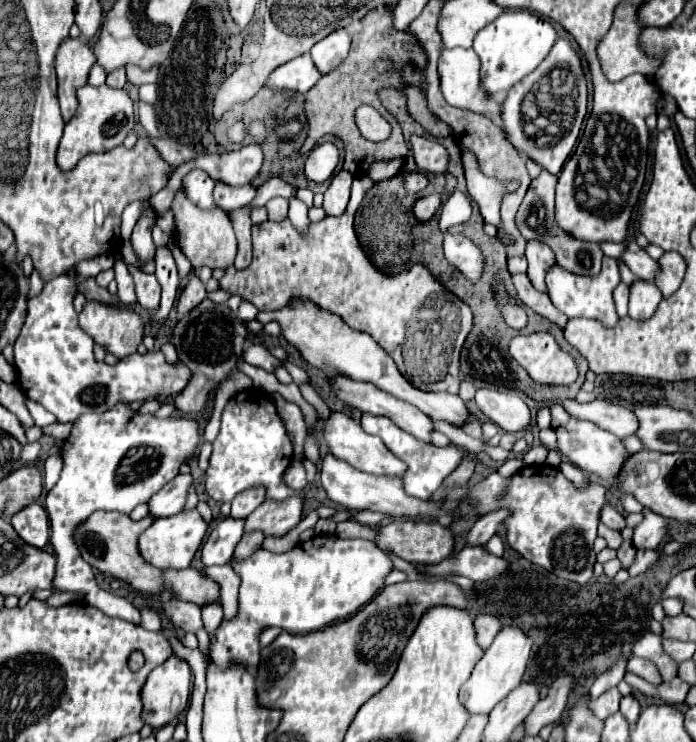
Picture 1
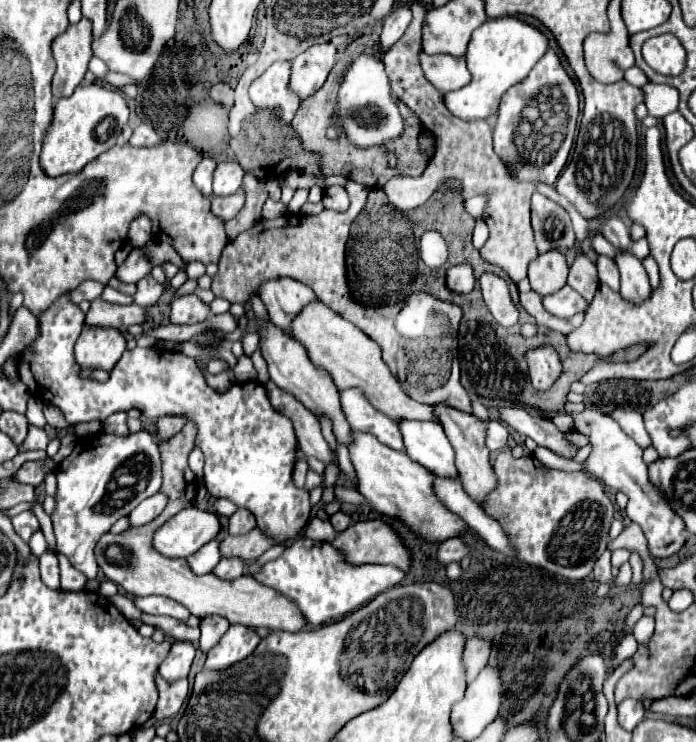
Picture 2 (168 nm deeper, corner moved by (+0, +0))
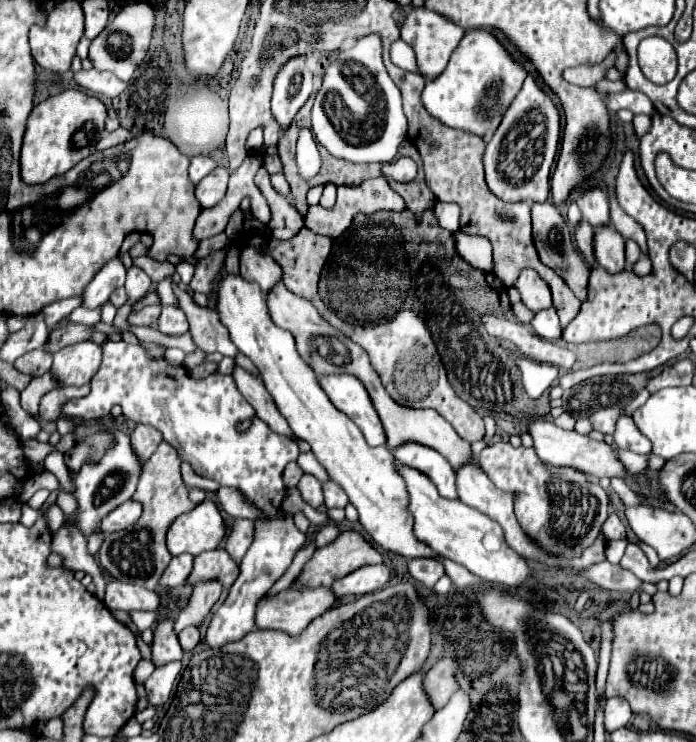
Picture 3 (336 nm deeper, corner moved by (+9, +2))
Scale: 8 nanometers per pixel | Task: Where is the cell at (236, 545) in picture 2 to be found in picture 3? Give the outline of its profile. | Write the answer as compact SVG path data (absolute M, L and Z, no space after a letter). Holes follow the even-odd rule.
M217 548L215 552L203 552L195 558L193 570L185 584L195 586L201 580L217 580L221 582L223 590L227 590L233 586L237 576L239 576L239 566L231 560L231 556L227 556L223 548Z

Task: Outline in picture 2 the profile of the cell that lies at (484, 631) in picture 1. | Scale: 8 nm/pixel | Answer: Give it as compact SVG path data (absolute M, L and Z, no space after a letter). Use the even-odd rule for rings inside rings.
M474 636L466 642L466 648L464 648L464 662L466 662L466 678L468 682L472 682L472 678L476 678L476 674L488 664L488 658L490 658L490 652L492 652L492 646L494 642L490 638L480 638L480 636Z

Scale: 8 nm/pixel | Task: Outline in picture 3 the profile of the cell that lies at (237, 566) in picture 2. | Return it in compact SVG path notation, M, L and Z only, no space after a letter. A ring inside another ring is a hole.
M209 580L207 584L197 584L193 588L191 598L183 606L179 618L175 620L175 632L181 632L187 626L199 628L205 622L205 618L209 616L213 604L219 600L219 596L221 596L221 588L219 588L219 584L215 584L215 580Z

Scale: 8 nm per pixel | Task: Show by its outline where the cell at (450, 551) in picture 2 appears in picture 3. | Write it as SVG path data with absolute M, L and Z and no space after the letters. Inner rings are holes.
M419 558L419 560L409 560L407 570L411 574L411 578L427 588L433 588L435 582L445 574L443 566L437 560L427 560L427 558Z

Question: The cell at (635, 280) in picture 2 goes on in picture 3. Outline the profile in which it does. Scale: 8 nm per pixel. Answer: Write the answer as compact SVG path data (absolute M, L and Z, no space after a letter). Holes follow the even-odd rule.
M613 224L595 228L593 252L595 262L607 272L615 274L625 268L625 238L613 228Z

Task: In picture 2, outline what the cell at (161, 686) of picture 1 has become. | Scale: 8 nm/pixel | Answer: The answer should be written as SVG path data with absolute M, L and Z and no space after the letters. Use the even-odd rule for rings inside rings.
M174 642L168 658L160 664L160 676L166 682L176 682L180 678L186 678L190 672L194 654L196 654L196 648L190 642Z

